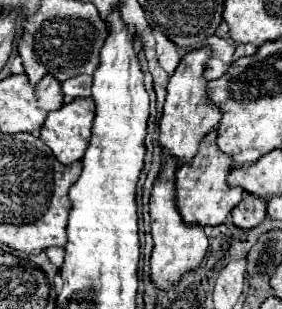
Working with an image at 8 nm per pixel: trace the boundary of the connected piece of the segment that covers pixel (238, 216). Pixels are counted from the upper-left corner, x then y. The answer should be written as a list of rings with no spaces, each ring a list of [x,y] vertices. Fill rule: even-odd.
[[[246,194],[232,210],[232,222],[240,228],[254,228],[266,218],[266,200],[262,196]]]

